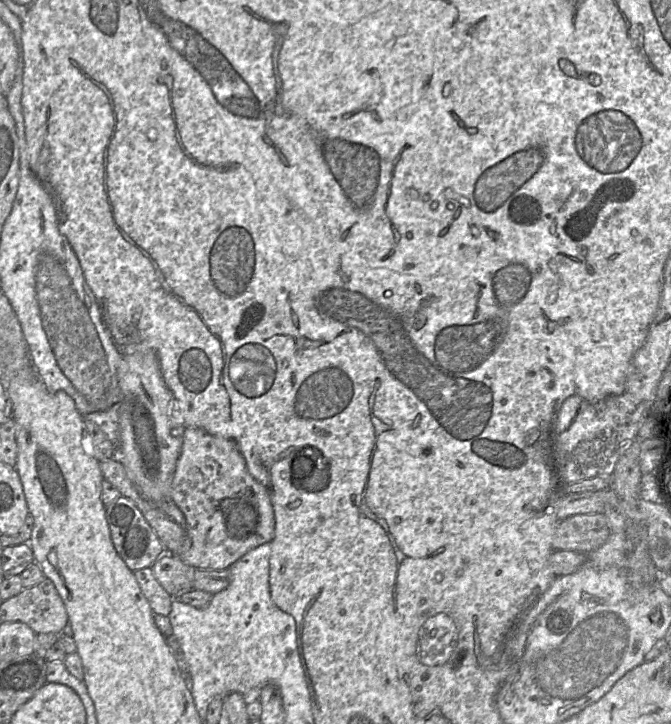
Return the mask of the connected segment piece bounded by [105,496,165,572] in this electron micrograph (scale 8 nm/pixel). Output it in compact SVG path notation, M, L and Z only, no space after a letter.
M120 496L113 503L105 506L105 510L113 545L131 571L151 567L158 558L164 555L165 549L157 535L130 499Z

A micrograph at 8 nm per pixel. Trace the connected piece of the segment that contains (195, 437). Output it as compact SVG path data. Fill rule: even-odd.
M201 428L181 432L182 448L168 498L183 512L190 548L176 555L195 569L228 569L248 551L274 538L275 516L268 489L248 471L237 445Z

